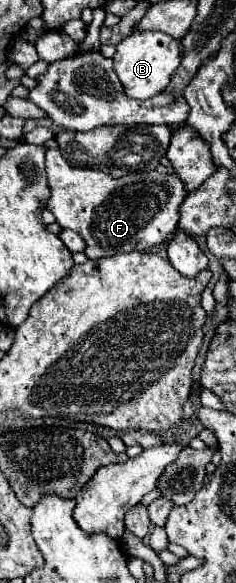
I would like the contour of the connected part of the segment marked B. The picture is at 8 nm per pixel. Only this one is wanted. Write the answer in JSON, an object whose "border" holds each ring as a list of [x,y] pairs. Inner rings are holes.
{"border":[[[132,32],[130,36],[126,36],[116,46],[114,72],[118,74],[128,98],[148,100],[148,98],[154,98],[156,94],[160,94],[168,86],[170,76],[180,66],[180,60],[182,60],[180,42],[170,38],[168,34],[162,34],[162,32]]]}

